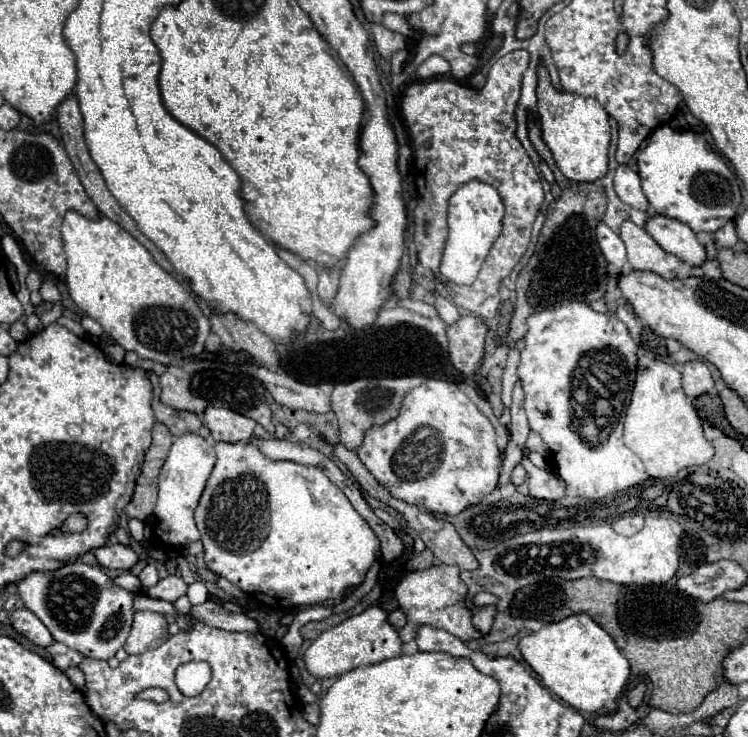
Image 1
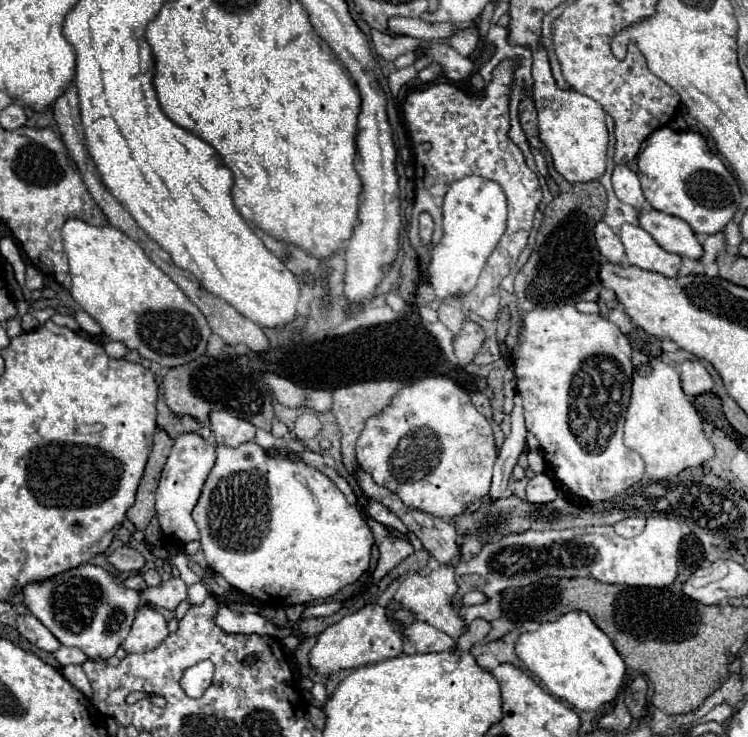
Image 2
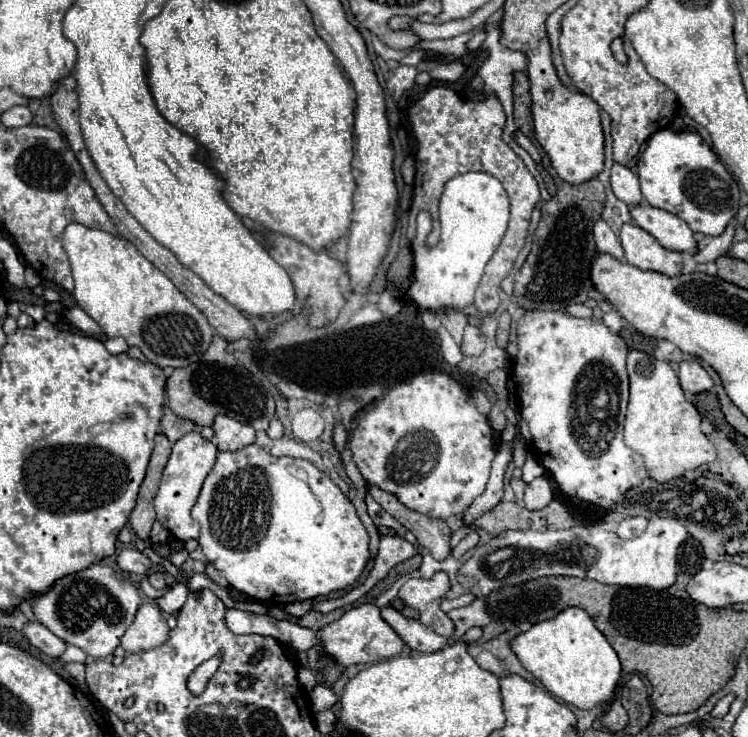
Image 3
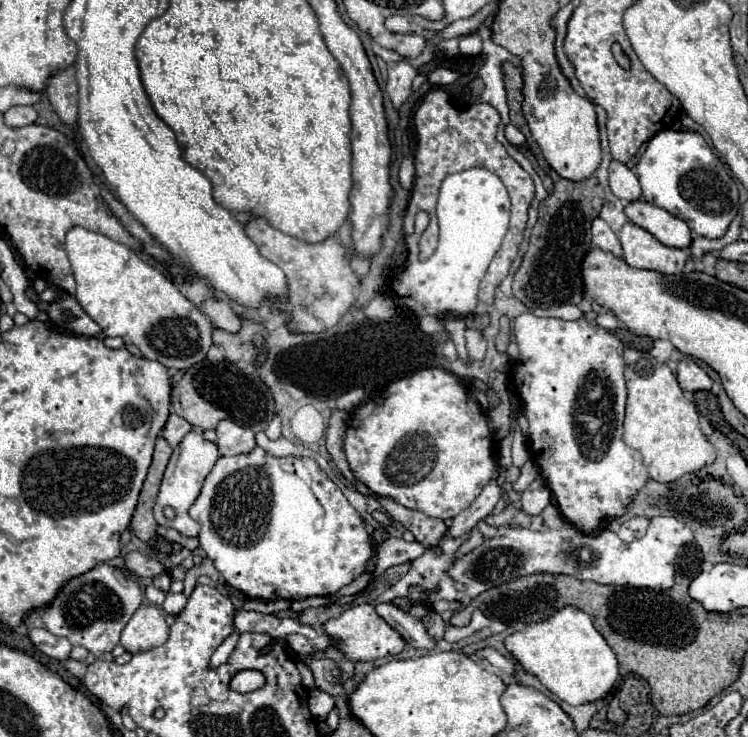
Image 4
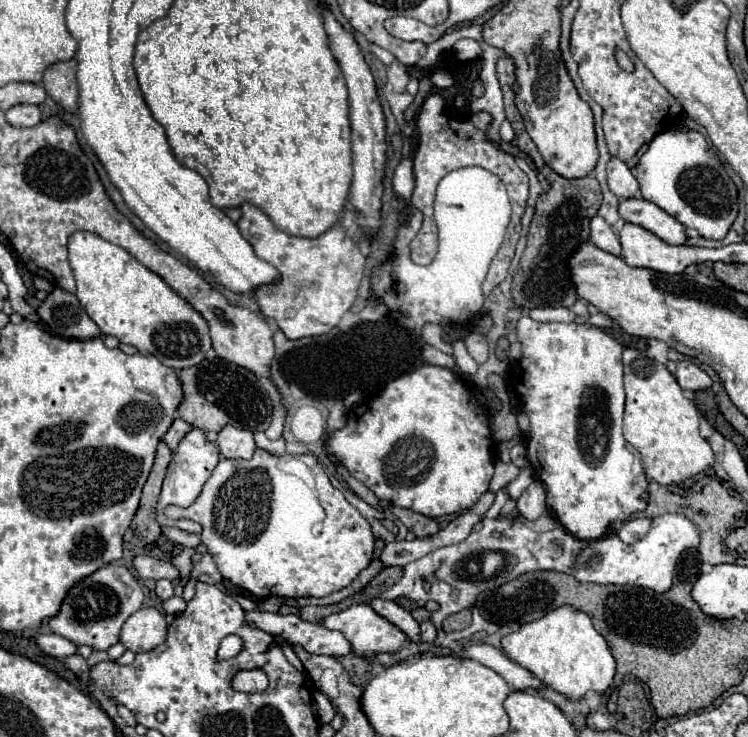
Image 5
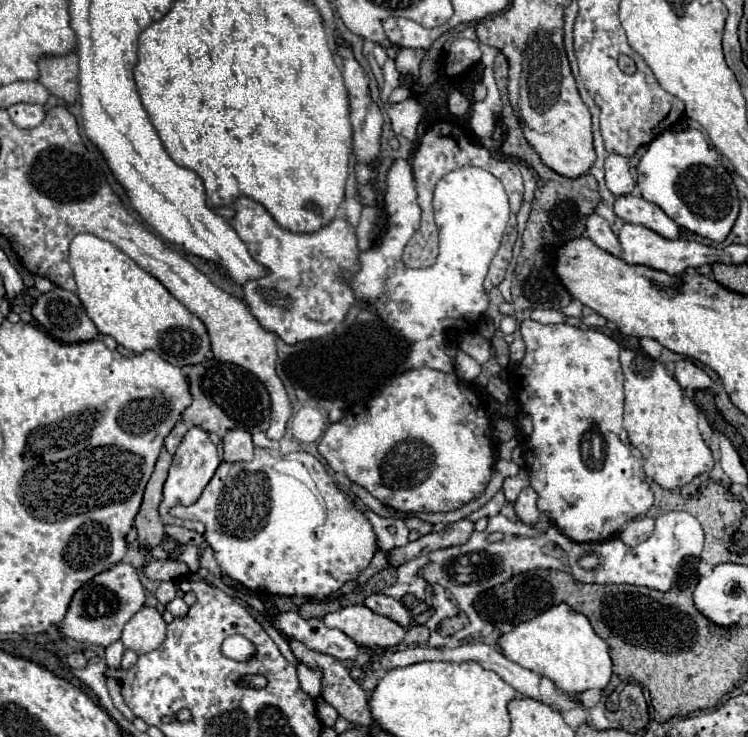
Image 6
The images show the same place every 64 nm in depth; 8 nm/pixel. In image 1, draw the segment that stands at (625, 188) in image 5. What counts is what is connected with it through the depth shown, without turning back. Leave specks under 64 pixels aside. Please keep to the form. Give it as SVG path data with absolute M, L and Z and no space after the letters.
M618 166L616 168L614 190L616 190L618 198L622 202L626 202L628 206L638 208L638 210L648 210L648 200L646 200L644 192L642 192L640 176L634 170L630 170L628 166Z

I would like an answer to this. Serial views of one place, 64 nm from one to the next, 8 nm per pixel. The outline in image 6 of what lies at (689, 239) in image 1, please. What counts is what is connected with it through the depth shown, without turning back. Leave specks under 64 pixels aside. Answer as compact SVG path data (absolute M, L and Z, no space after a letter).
M626 194L616 198L614 212L618 218L630 224L642 224L654 232L658 232L664 238L678 238L680 230L672 218L668 218L656 204L644 200L636 194Z

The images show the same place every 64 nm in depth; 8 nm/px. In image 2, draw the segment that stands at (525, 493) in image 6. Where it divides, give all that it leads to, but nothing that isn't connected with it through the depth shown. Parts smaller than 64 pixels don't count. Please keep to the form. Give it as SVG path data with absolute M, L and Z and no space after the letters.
M538 474L532 480L528 480L526 500L530 504L546 504L546 502L552 502L556 496L558 496L558 488L550 476Z

